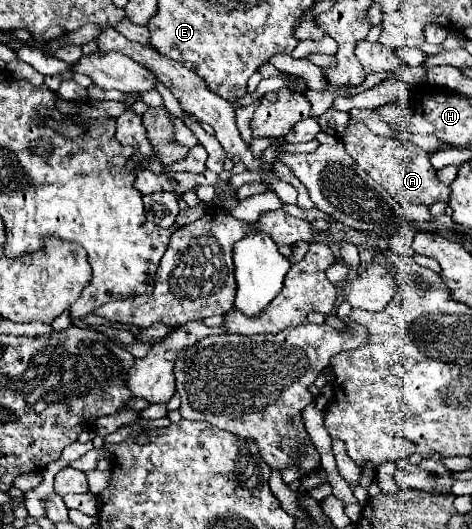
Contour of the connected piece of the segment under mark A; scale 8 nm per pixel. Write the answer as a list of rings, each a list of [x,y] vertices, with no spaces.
[[[353,119],[349,121],[349,134],[343,136],[343,144],[353,160],[357,160],[357,164],[365,168],[365,172],[373,176],[399,204],[433,206],[435,202],[449,202],[451,188],[439,182],[429,162],[429,154],[423,148],[409,142],[399,142],[397,138],[377,136],[359,122],[353,122]]]

